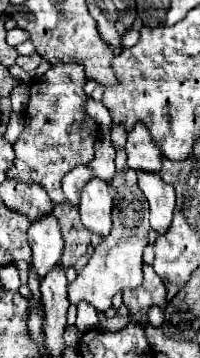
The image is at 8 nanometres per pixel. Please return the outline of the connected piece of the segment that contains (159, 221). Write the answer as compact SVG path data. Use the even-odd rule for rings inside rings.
M138 171L138 187L150 203L152 229L156 233L164 233L172 221L172 211L175 209L174 187L164 183L158 173L146 173L146 171Z

